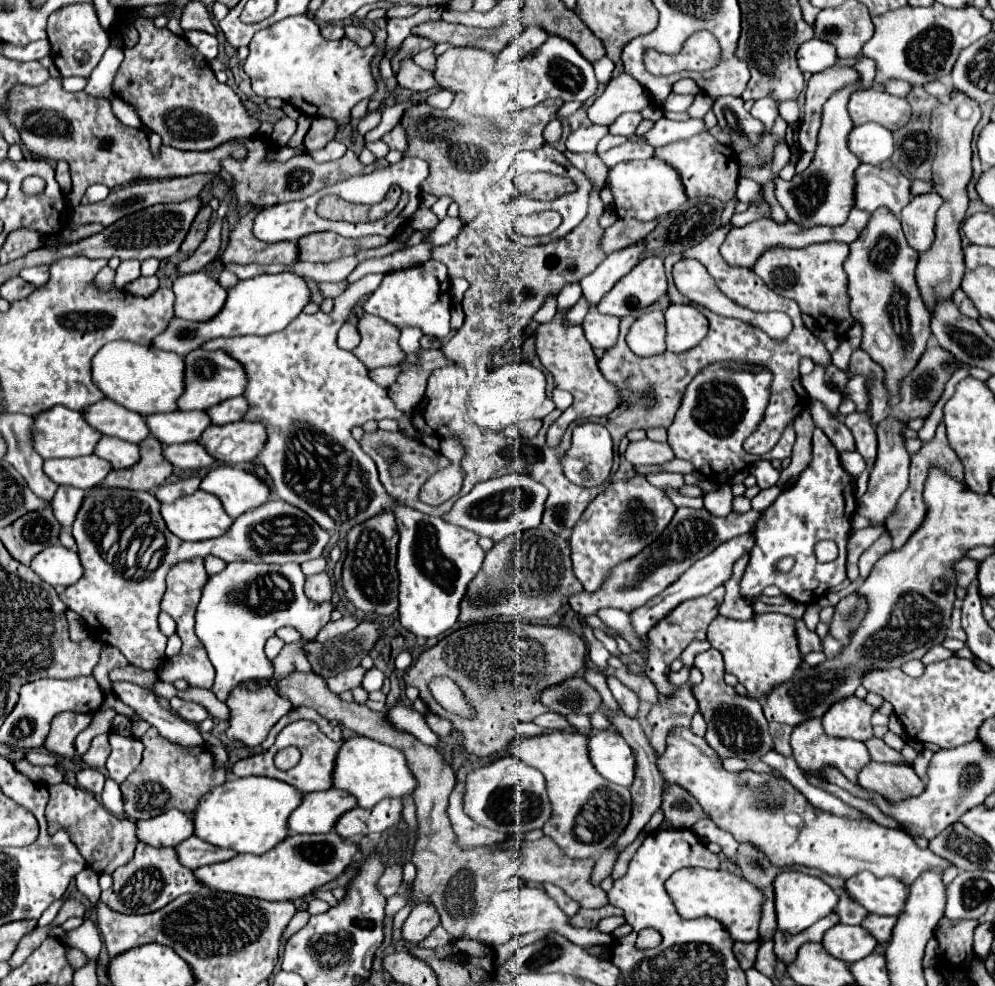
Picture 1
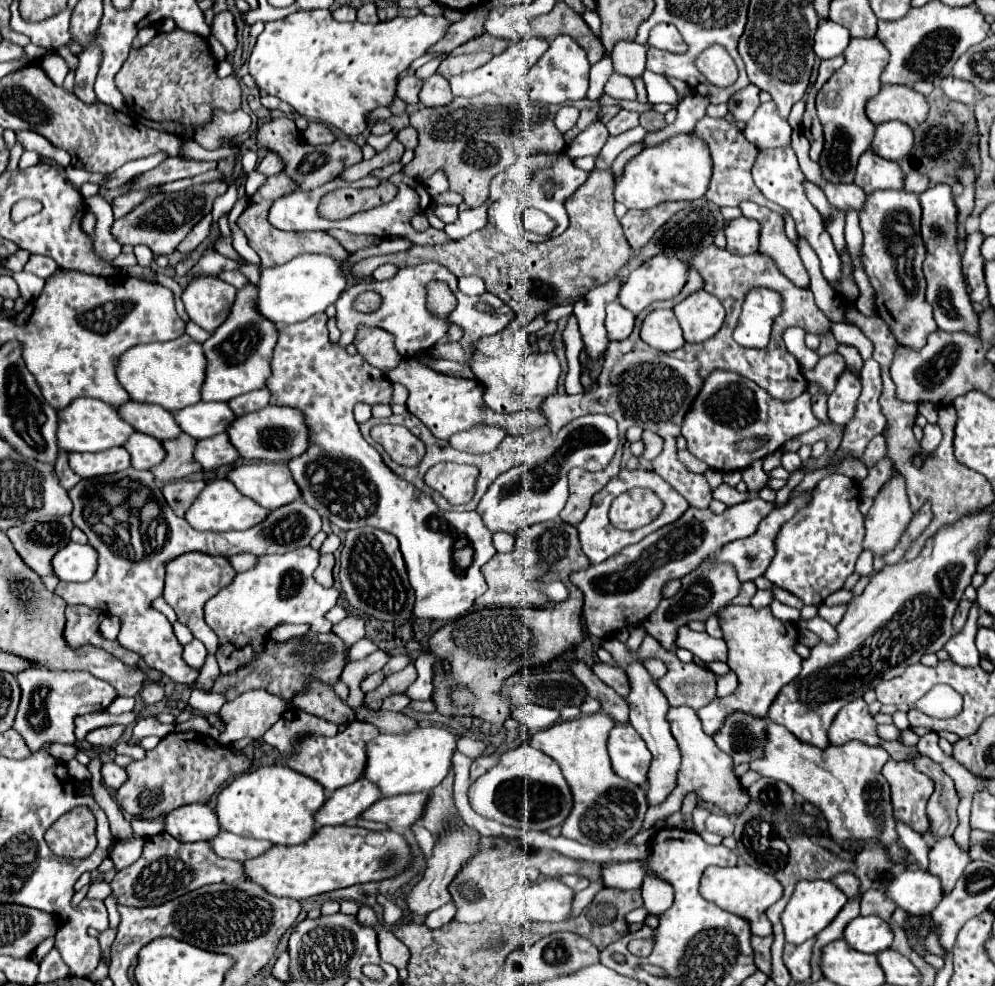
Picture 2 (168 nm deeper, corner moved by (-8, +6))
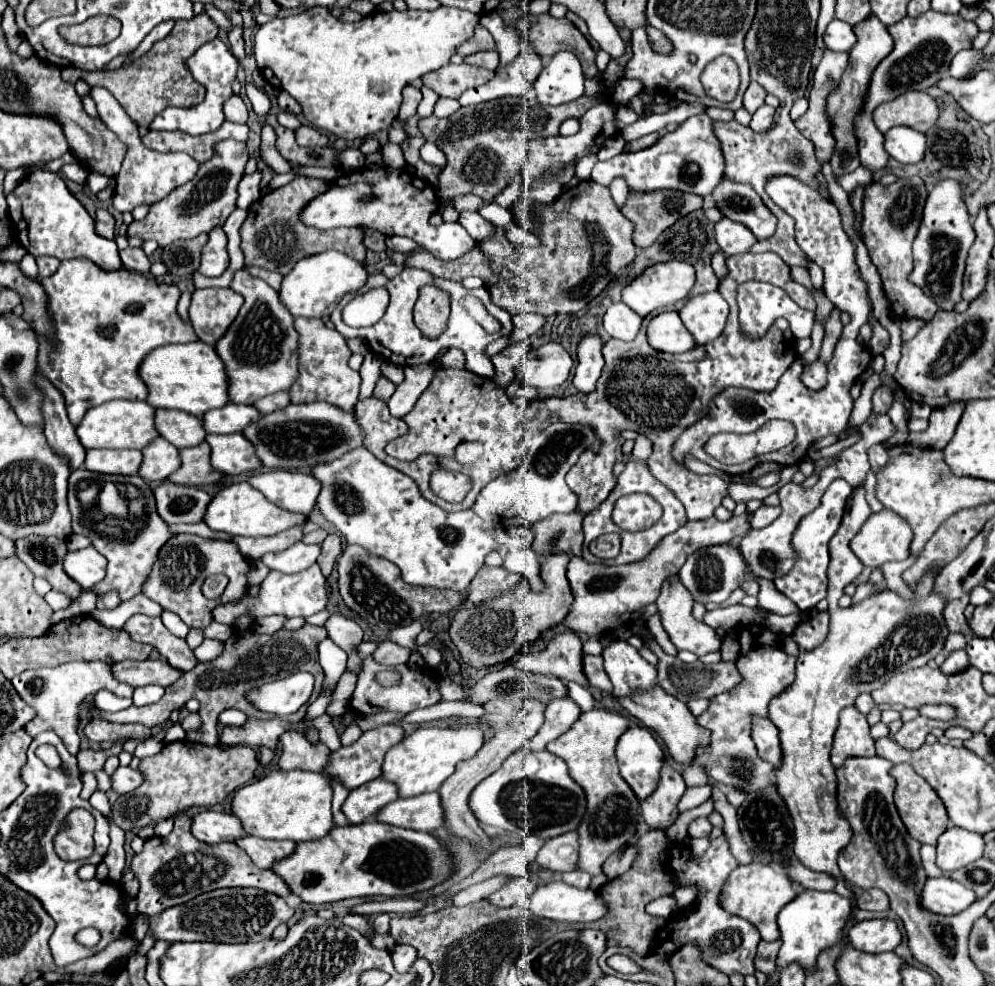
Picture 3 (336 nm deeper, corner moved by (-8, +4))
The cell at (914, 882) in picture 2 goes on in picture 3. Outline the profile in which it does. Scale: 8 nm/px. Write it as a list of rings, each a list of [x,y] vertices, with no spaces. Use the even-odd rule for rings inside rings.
[[[928,878],[922,904],[934,914],[958,914],[976,900],[976,894],[950,878]]]

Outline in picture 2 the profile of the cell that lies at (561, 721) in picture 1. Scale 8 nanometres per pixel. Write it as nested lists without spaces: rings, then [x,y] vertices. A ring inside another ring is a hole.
[[[520,704],[516,706],[512,718],[516,718],[522,726],[528,728],[530,734],[538,732],[540,728],[550,728],[554,722],[560,720],[560,712],[536,704]]]

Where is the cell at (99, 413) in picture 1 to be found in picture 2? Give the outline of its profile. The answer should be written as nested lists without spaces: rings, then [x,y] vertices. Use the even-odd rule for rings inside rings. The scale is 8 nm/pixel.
[[[128,400],[116,410],[136,432],[154,436],[158,440],[176,438],[180,434],[172,414],[156,404],[140,404],[140,402]]]

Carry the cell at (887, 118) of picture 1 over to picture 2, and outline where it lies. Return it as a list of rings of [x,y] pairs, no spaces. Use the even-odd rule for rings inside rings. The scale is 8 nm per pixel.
[[[882,84],[880,92],[866,104],[866,116],[870,122],[880,124],[888,120],[900,120],[910,128],[920,126],[928,114],[926,98],[910,86]]]

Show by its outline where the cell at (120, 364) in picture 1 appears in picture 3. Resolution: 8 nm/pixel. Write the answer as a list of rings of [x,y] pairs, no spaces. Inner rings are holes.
[[[200,340],[190,344],[160,346],[152,350],[140,366],[140,376],[148,384],[148,402],[154,408],[180,409],[194,416],[204,416],[212,408],[222,408],[230,402],[226,366],[216,354],[214,346]]]

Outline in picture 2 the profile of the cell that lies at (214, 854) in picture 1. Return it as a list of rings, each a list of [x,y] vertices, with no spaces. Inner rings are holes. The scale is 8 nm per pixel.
[[[220,832],[216,838],[208,840],[208,844],[216,856],[228,858],[228,860],[238,860],[238,862],[254,858],[272,846],[270,842],[240,838],[236,834],[228,834],[228,832]]]

